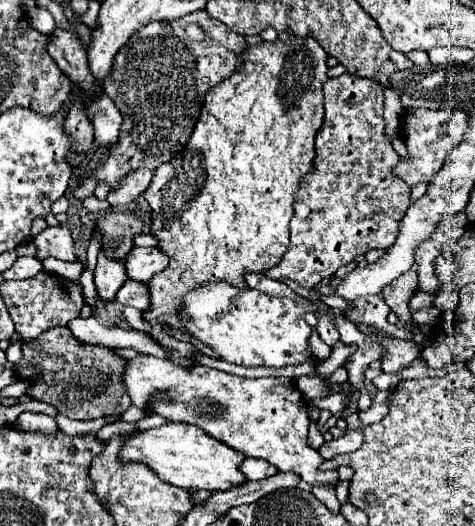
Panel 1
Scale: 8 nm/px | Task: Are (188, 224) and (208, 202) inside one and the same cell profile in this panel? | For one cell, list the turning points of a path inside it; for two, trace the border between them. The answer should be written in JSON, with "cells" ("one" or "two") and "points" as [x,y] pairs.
{"cells":"one","points":[[203,209]]}

